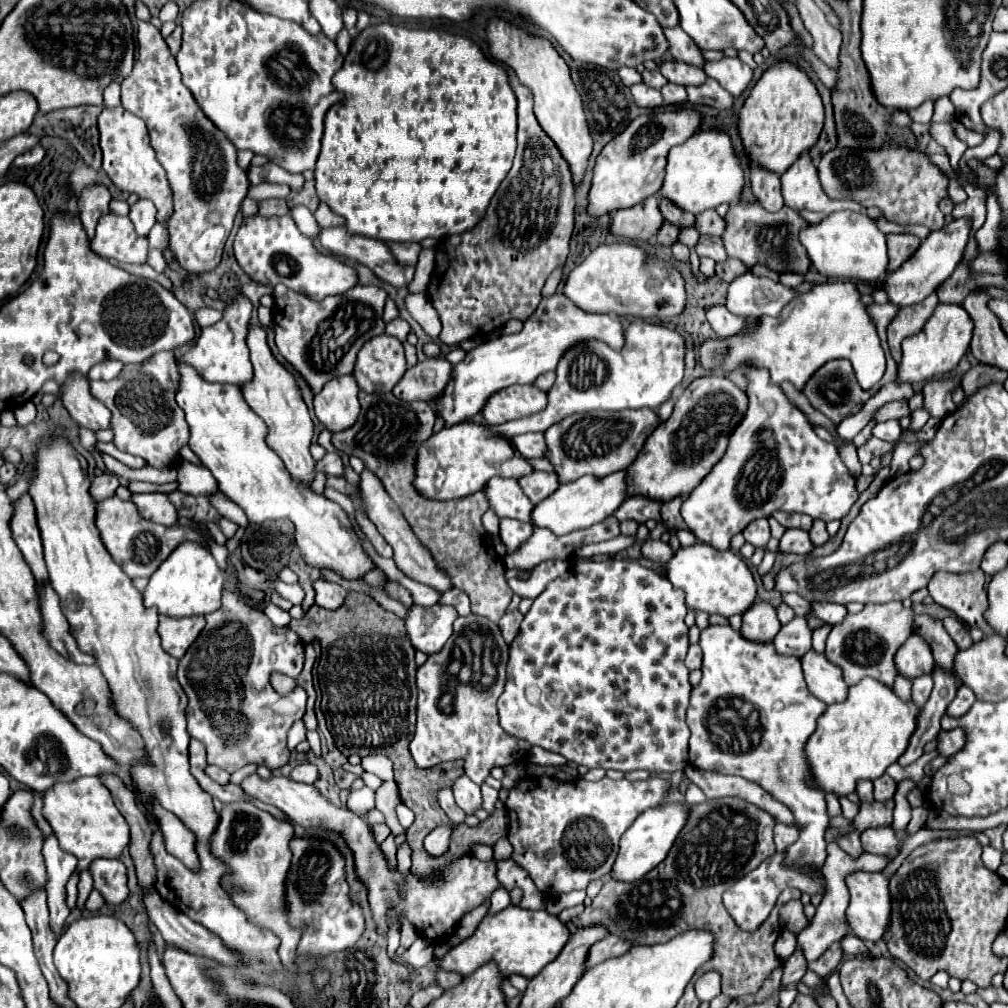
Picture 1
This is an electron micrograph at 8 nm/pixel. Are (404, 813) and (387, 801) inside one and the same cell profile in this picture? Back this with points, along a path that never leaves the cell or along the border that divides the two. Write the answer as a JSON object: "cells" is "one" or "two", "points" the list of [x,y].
{"cells":"two","points":[[402,802],[399,803],[399,805],[397,805],[395,811],[399,823],[403,826],[403,829],[406,830]]}

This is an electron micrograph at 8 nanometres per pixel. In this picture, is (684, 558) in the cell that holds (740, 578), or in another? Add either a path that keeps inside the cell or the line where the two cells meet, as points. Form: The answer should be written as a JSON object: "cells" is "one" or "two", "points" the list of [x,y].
{"cells":"one","points":[[713,564]]}

